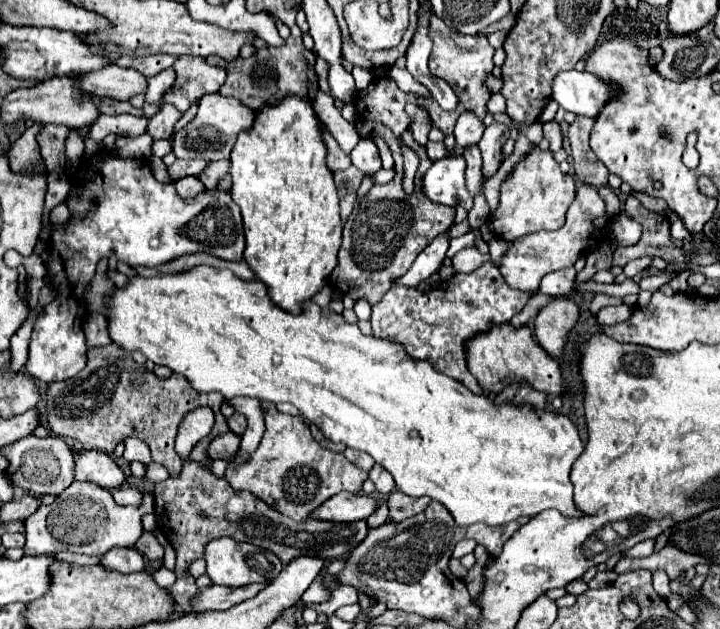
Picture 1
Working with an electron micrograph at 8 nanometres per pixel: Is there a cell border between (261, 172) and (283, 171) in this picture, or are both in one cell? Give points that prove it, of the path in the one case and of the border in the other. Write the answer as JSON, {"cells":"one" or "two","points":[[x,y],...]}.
{"cells":"one","points":[[271,170]]}

